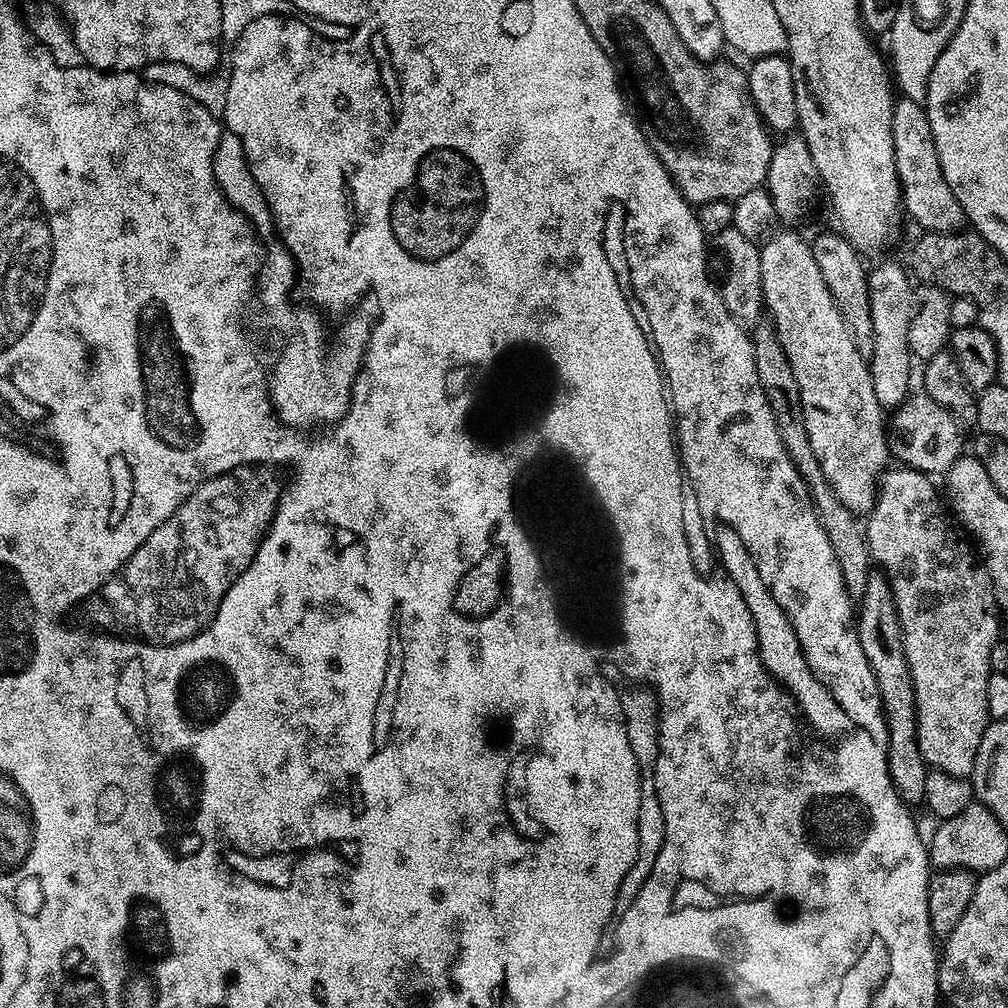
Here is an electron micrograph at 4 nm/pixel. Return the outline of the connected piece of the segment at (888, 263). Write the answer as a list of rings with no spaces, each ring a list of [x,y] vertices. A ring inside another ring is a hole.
[[[884,260],[881,264],[871,265],[868,273],[870,318],[874,322],[874,354],[867,357],[867,362],[870,378],[874,382],[874,395],[885,410],[899,408],[908,399],[908,387],[912,384],[914,357],[910,350],[910,302],[914,284],[905,265],[901,264],[896,260]]]

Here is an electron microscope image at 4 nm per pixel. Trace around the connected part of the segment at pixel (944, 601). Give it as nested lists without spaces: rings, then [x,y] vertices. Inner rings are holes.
[[[889,467],[880,478],[872,511],[867,513],[864,539],[868,541],[868,553],[879,571],[888,578],[898,610],[902,646],[906,646],[906,662],[910,666],[910,678],[914,678],[918,750],[922,750],[922,758],[929,769],[968,778],[978,754],[978,742],[982,742],[982,734],[990,723],[986,682],[993,672],[990,650],[1001,639],[1002,617],[990,574],[978,559],[977,549],[954,523],[932,480],[931,475],[919,472],[917,468]]]

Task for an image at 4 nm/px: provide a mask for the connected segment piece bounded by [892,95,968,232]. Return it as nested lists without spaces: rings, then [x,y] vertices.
[[[901,95],[892,106],[892,137],[894,162],[900,179],[900,199],[903,211],[924,232],[962,232],[968,219],[942,174],[938,162],[938,146],[934,146],[934,130],[930,130],[928,109],[921,101]]]

